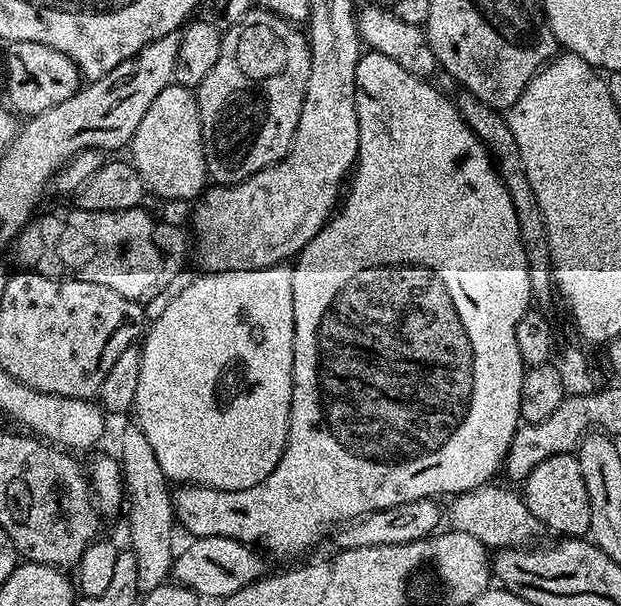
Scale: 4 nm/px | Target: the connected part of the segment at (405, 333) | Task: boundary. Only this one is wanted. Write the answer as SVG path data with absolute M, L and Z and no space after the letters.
M362 52L355 71L359 147L351 173L353 186L349 189L349 198L340 202L339 208L317 232L315 239L311 239L311 243L301 250L292 266L295 303L293 398L285 450L275 471L271 471L263 483L255 483L255 487L247 487L243 491L223 491L185 483L174 488L173 515L176 524L180 528L182 525L190 538L230 537L244 545L260 546L266 554L289 557L292 553L311 548L324 535L325 525L337 527L364 513L411 503L424 497L437 499L440 493L469 493L481 485L490 484L496 478L493 476L504 466L509 444L521 421L519 391L523 387L526 365L520 358L515 331L516 324L531 309L533 301L527 255L520 242L519 224L511 196L485 145L461 117L456 104L429 84L433 83L403 71L403 67L399 67L395 59L387 59L387 55Z

